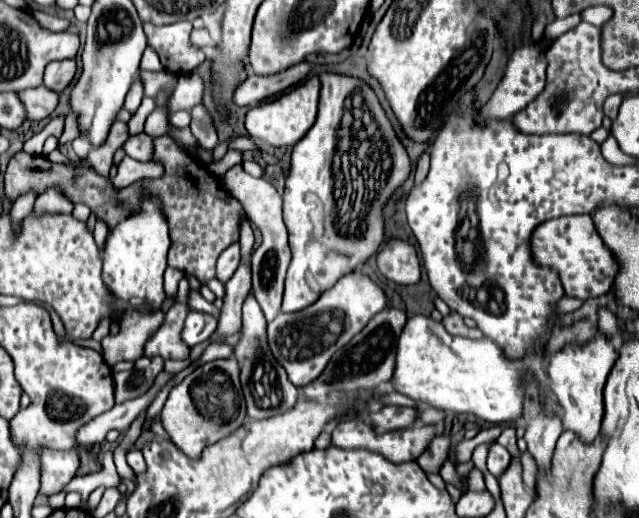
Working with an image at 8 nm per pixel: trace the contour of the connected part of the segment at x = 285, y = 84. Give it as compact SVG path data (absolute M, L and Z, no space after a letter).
M300 62L280 74L274 76L256 76L256 74L248 74L246 80L236 88L234 94L234 104L236 106L258 106L262 102L274 100L278 98L282 92L286 92L288 88L300 84L310 72L312 72L314 64L312 62Z

